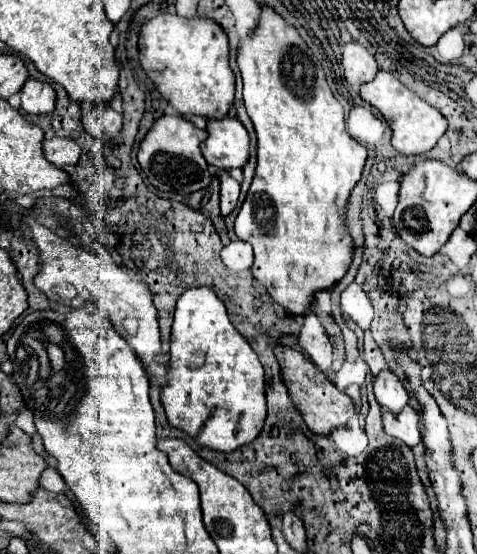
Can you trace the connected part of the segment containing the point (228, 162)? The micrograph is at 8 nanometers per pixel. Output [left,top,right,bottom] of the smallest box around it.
[202,116,250,170]

